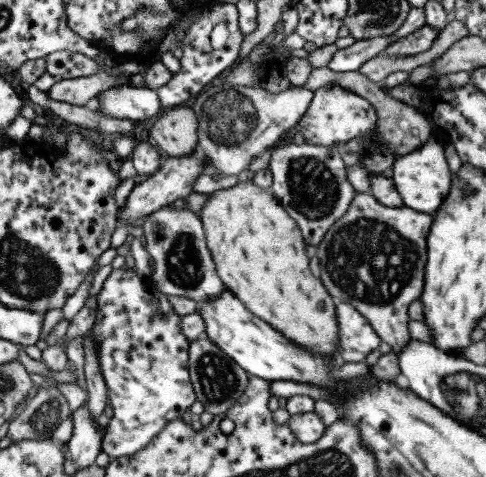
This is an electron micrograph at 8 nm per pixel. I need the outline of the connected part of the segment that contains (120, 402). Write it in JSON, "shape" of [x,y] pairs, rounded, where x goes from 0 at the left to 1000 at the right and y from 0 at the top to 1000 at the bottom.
{"shape":[[[249,562],[230,566],[198,623],[198,633],[202,633],[198,667],[189,688],[185,688],[179,700],[193,704],[193,734],[198,734],[198,742],[202,742],[202,771],[206,771],[206,780],[210,780],[210,792],[214,792],[218,813],[222,816],[230,853],[230,874],[220,889],[212,922],[208,925],[208,945],[224,954],[226,960],[267,958],[282,952],[317,918],[323,918],[325,910],[329,910],[335,897],[354,881],[372,876],[374,868],[405,839],[403,820],[399,820],[399,809],[395,809],[395,799],[391,799],[391,782],[387,776],[387,734],[393,717],[383,702],[374,702],[374,694],[370,692],[370,688],[374,688],[374,665],[354,648],[354,637],[350,637],[342,621],[344,616],[329,610],[313,587],[288,583],[278,564]]]}

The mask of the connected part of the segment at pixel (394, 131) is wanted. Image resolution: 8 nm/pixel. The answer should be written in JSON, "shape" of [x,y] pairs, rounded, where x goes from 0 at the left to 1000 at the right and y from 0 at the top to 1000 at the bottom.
{"shape":[[[646,149],[638,153],[634,170],[623,178],[630,191],[646,195],[650,189],[673,180],[677,174],[698,178],[712,191],[751,205],[770,222],[778,239],[778,262],[774,275],[790,306],[798,308],[815,327],[844,323],[844,319],[862,312],[893,281],[895,270],[864,231],[837,220],[835,216],[805,205],[782,184],[782,176],[765,174],[757,164],[737,151],[724,153],[683,153],[677,149]]]}

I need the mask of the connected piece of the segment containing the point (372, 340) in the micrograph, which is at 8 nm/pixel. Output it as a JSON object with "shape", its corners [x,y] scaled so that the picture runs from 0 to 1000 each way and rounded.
{"shape":[[[691,633],[695,667],[695,751],[706,759],[743,759],[778,732],[784,709],[761,675],[724,639]]]}

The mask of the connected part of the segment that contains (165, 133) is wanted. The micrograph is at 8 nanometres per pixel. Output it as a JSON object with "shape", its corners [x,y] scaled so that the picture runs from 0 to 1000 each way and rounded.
{"shape":[[[389,220],[342,231],[307,279],[309,296],[350,329],[374,331],[405,319],[407,247]]]}

